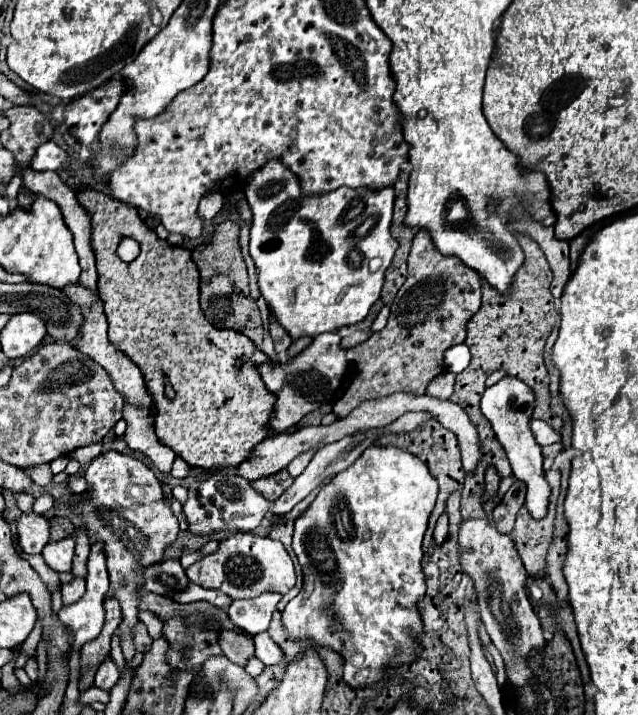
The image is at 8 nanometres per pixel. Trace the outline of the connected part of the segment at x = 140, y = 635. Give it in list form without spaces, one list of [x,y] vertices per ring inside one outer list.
[[[137,623],[137,625],[133,627],[133,643],[135,643],[135,649],[137,649],[139,653],[145,653],[145,651],[149,651],[149,647],[151,647],[153,639],[149,637],[149,633],[147,633],[147,627],[145,627],[143,623]]]

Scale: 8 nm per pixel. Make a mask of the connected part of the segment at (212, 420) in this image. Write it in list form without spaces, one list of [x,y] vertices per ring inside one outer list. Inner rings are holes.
[[[85,187],[83,191],[77,193],[77,199],[79,203],[85,207],[85,211],[91,215],[91,223],[93,223],[93,251],[95,251],[95,257],[97,257],[97,273],[99,273],[99,283],[97,283],[97,291],[99,291],[99,297],[103,299],[105,303],[105,315],[107,315],[107,321],[109,321],[109,339],[111,343],[115,343],[123,353],[127,353],[127,357],[141,369],[143,373],[143,379],[145,379],[145,387],[153,399],[153,405],[157,409],[157,417],[155,417],[155,433],[159,437],[159,441],[163,445],[169,445],[177,457],[185,459],[191,467],[201,467],[201,469],[223,469],[223,467],[235,467],[243,461],[247,461],[251,457],[251,451],[255,449],[257,443],[261,443],[265,437],[269,437],[269,431],[265,429],[265,423],[269,421],[269,415],[273,413],[273,403],[275,403],[275,395],[269,393],[261,381],[261,375],[259,371],[253,367],[253,365],[259,365],[259,363],[267,363],[271,361],[265,353],[261,353],[245,335],[233,331],[233,329],[217,329],[213,327],[205,317],[203,317],[203,311],[199,307],[199,273],[197,273],[197,267],[191,259],[191,251],[189,249],[183,249],[183,247],[175,247],[175,245],[169,245],[167,241],[159,239],[155,235],[155,231],[151,231],[141,219],[139,219],[139,213],[135,207],[127,205],[127,203],[119,203],[117,199],[111,199],[107,197],[105,193],[99,193],[95,189],[89,189]],[[123,237],[131,237],[139,243],[141,247],[141,253],[135,261],[131,263],[125,263],[119,259],[117,255],[117,245]],[[237,359],[243,359],[241,367],[235,367],[235,361]],[[165,385],[171,385],[173,391],[175,391],[175,397],[169,399],[165,395]]]

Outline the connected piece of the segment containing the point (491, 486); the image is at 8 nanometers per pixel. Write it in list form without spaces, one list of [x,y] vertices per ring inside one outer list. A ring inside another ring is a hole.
[[[491,467],[491,469],[487,469],[487,473],[485,473],[485,499],[491,499],[491,497],[495,497],[495,493],[497,493],[497,487],[499,487],[499,475],[495,475],[495,469]]]

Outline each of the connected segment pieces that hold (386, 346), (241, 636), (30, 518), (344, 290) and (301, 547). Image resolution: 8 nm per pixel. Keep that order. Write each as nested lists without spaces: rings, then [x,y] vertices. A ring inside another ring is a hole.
[[[419,231],[409,253],[409,273],[391,303],[391,315],[383,331],[373,333],[363,345],[353,349],[357,375],[343,397],[335,403],[337,417],[349,415],[367,399],[387,397],[399,391],[423,395],[429,381],[445,371],[443,353],[463,343],[467,323],[481,307],[481,279],[473,269],[463,267],[455,257],[445,257],[435,251],[427,231]]]
[[[221,631],[219,645],[223,647],[223,653],[229,661],[235,665],[247,665],[251,657],[255,657],[255,643],[245,633],[239,631]]]
[[[23,513],[17,519],[19,545],[25,553],[41,553],[49,543],[49,521],[37,513]]]
[[[271,159],[247,177],[245,197],[253,213],[249,253],[257,267],[259,289],[265,301],[269,303],[269,309],[287,329],[291,339],[299,339],[305,335],[317,337],[325,331],[337,331],[345,325],[355,325],[363,321],[371,305],[379,299],[385,269],[389,267],[397,251],[397,241],[391,237],[389,231],[395,199],[393,187],[383,187],[377,191],[369,187],[339,187],[319,197],[305,195],[299,177],[289,171],[279,159]],[[373,257],[383,259],[383,265],[375,273],[369,271],[369,261]]]
[[[371,445],[351,467],[333,475],[315,501],[295,519],[293,549],[303,567],[305,589],[287,603],[283,623],[293,637],[307,637],[319,647],[339,651],[345,659],[343,679],[349,687],[371,687],[389,665],[397,667],[415,659],[411,635],[415,635],[415,627],[421,627],[415,603],[425,595],[421,543],[435,499],[437,481],[423,461],[399,447]]]

